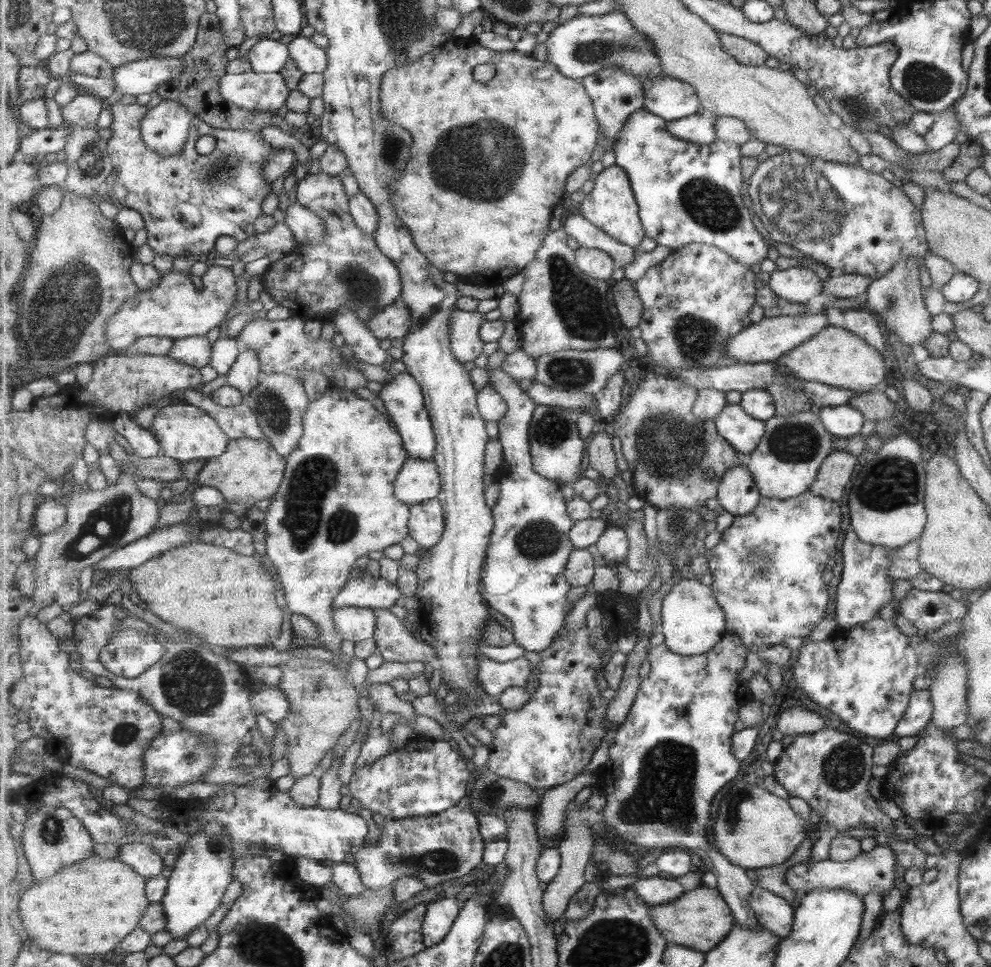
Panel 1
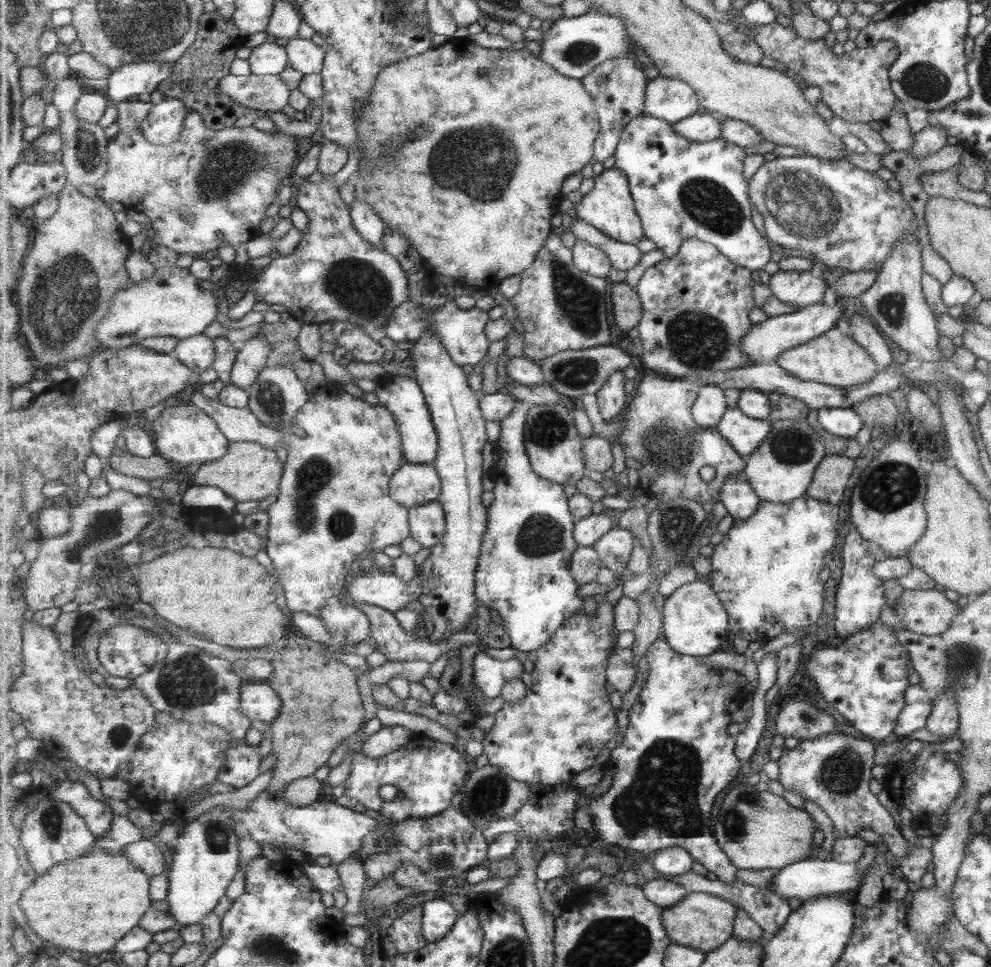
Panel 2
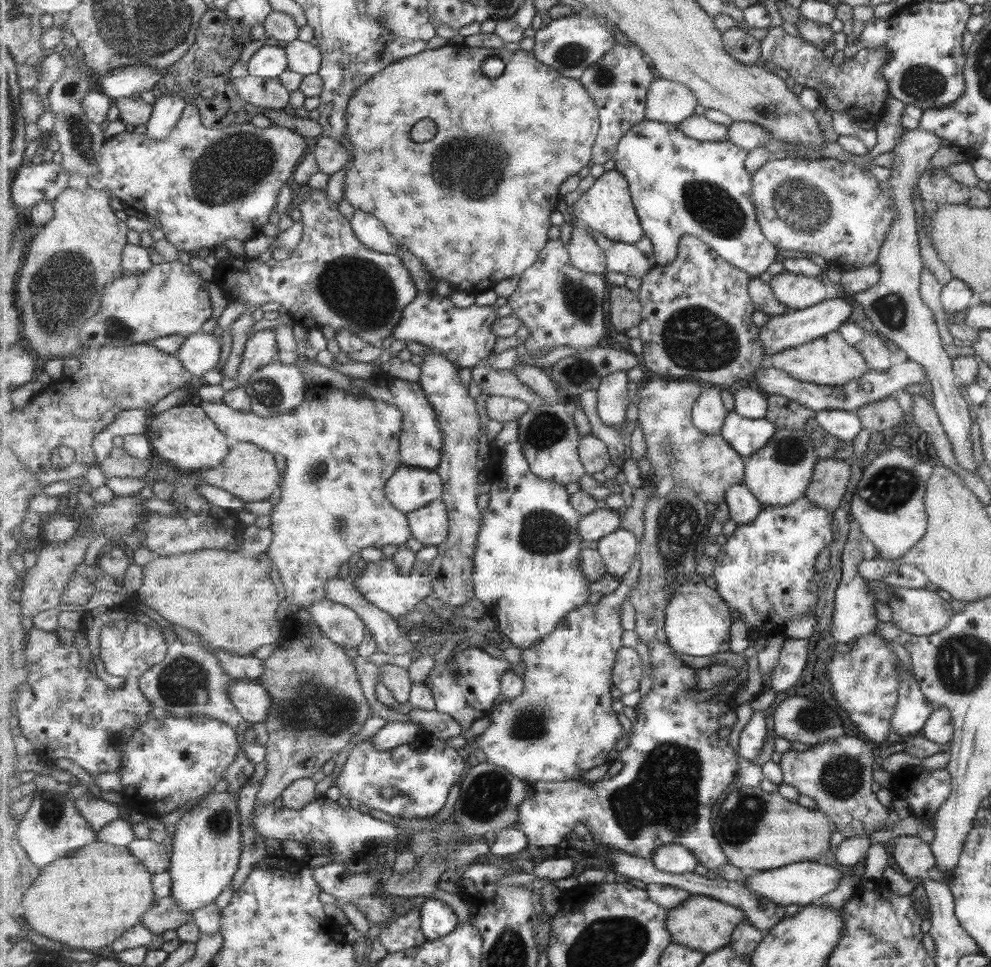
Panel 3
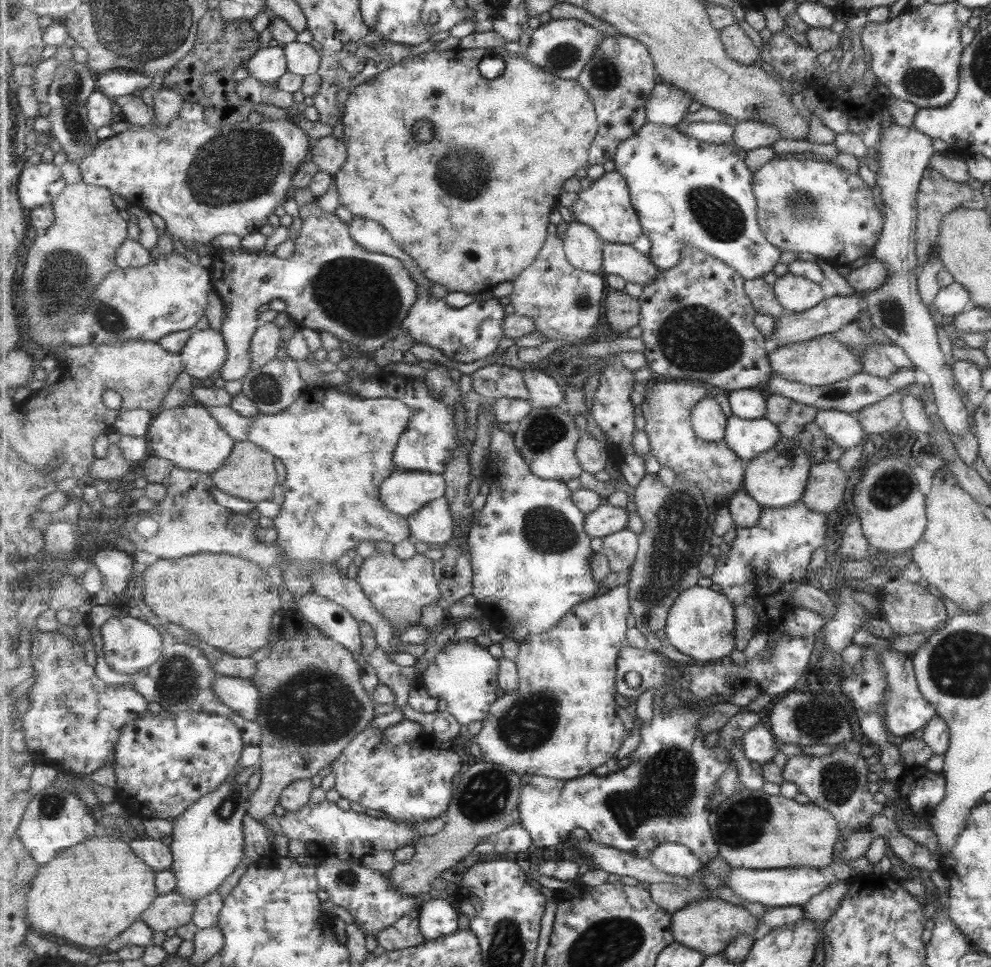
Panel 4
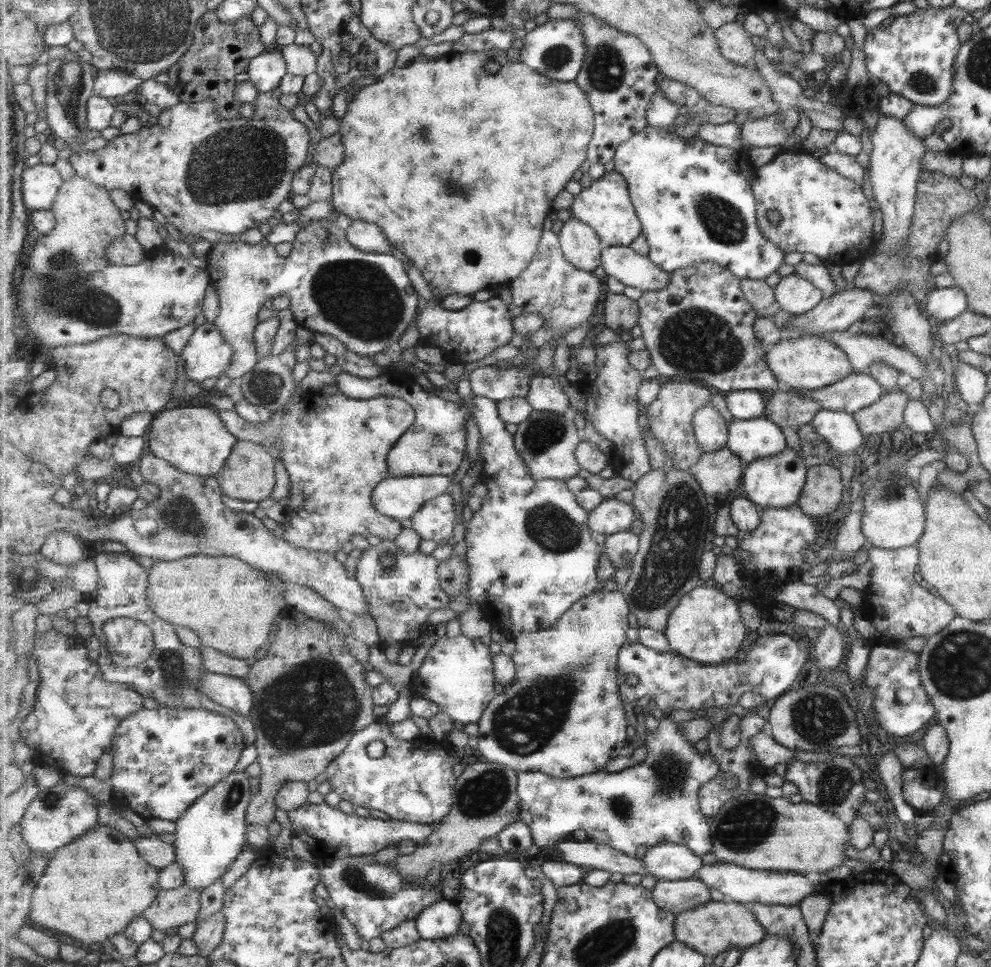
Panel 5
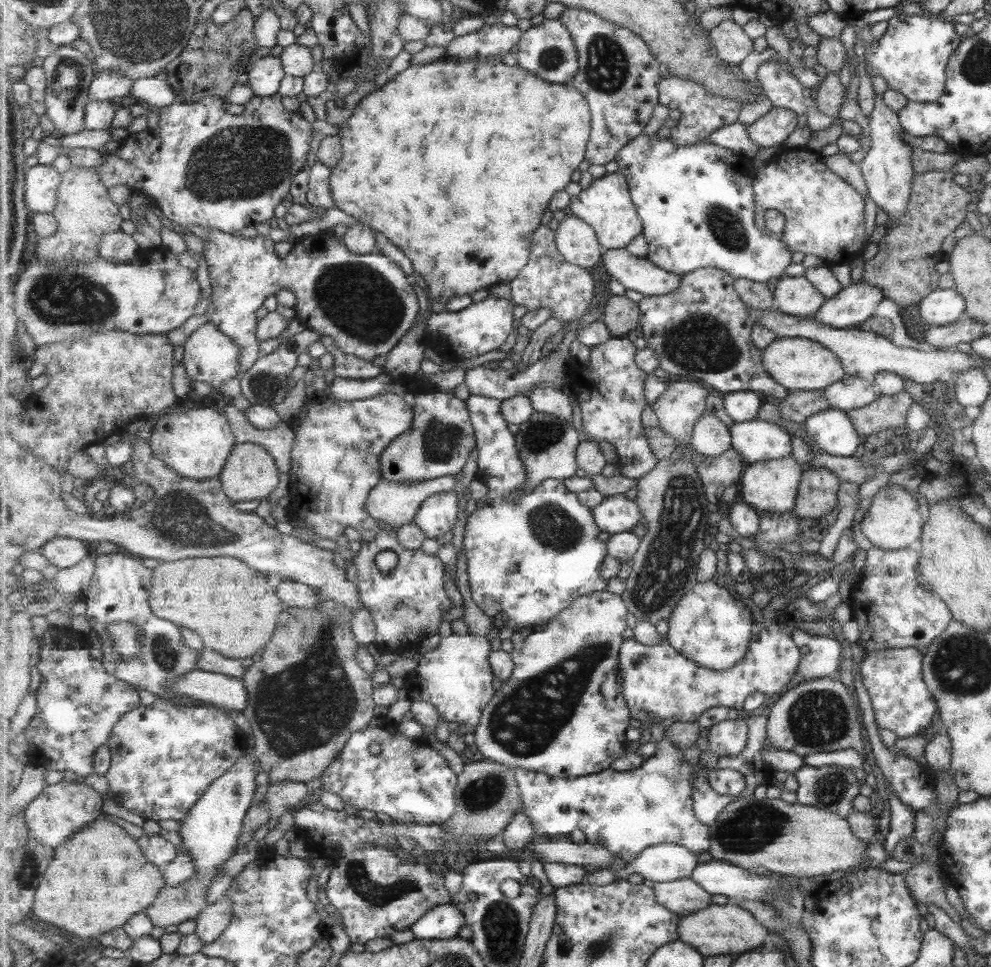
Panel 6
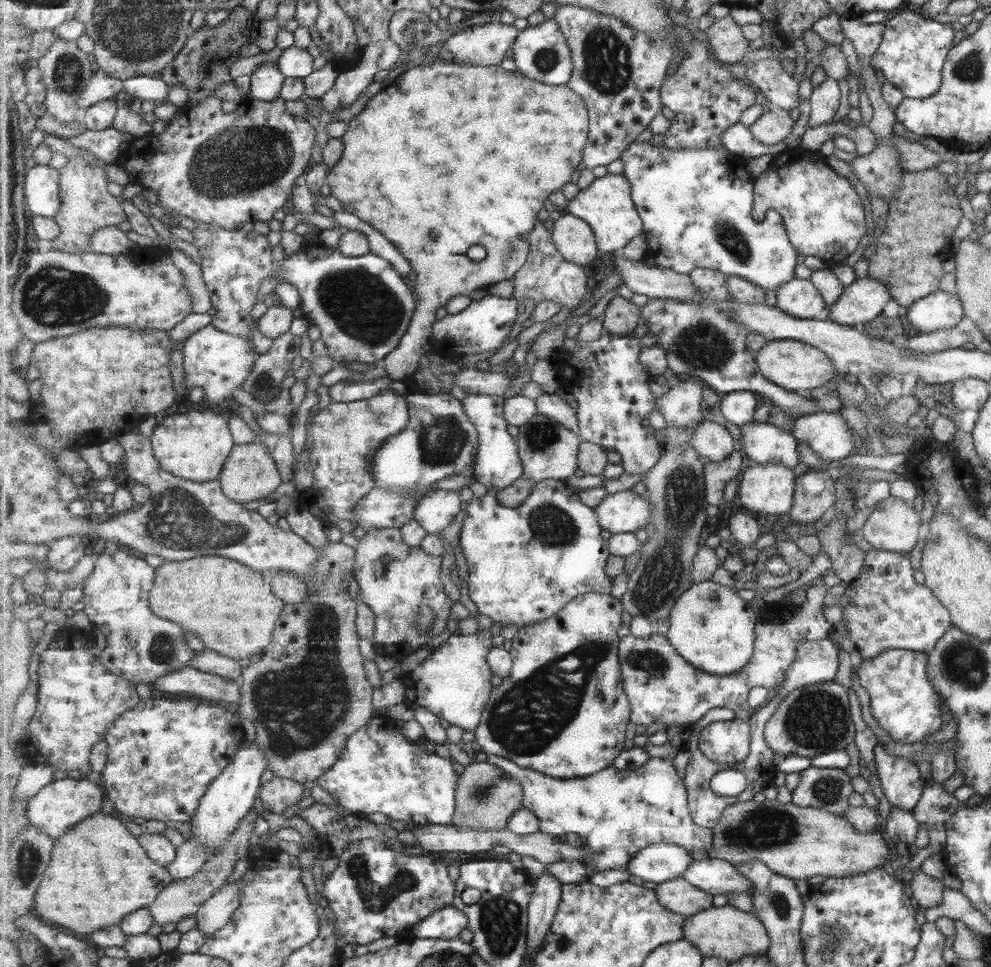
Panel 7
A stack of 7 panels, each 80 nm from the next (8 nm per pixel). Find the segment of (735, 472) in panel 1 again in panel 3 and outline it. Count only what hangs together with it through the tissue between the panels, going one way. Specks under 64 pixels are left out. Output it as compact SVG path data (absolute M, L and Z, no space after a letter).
M734 484L726 492L726 506L730 518L737 524L752 523L763 510L762 502L745 484Z

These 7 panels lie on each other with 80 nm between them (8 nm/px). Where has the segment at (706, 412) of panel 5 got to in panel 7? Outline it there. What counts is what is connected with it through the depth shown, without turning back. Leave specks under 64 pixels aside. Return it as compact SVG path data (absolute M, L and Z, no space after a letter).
M709 420L703 421L696 427L689 441L690 446L701 458L717 464L728 459L737 445L737 441L725 426L719 422L709 422Z

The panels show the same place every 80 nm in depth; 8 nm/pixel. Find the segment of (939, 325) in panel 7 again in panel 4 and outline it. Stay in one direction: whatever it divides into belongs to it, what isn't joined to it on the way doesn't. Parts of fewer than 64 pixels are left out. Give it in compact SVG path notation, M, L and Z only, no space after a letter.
M953 282L949 286L941 287L935 295L931 311L936 317L947 321L957 313L963 312L970 306L970 296L967 290Z

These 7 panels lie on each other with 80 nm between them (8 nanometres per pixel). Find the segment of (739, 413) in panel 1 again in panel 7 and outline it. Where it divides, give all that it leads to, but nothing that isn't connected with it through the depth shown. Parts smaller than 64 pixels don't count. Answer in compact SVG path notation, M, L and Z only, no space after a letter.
M765 422L747 423L740 430L742 435L737 444L755 464L779 463L790 467L799 464L799 440L793 432Z

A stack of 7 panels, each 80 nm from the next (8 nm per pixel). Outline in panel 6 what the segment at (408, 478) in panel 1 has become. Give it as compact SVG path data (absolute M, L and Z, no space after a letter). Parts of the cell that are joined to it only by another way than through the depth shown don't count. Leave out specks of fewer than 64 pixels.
M449 475L440 476L438 479L419 481L418 483L406 483L405 481L391 482L382 479L382 482L371 491L366 509L371 513L372 517L384 522L387 527L399 528L404 524L414 522L419 509L427 499L430 499L435 494L453 491L455 484L457 484L457 478Z

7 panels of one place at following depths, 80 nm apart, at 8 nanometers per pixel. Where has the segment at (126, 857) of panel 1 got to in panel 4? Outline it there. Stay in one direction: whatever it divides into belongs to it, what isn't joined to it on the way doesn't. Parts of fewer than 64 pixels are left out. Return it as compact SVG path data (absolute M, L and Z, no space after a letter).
M148 836L132 838L130 845L136 854L146 861L157 874L172 868L174 854L170 845Z

